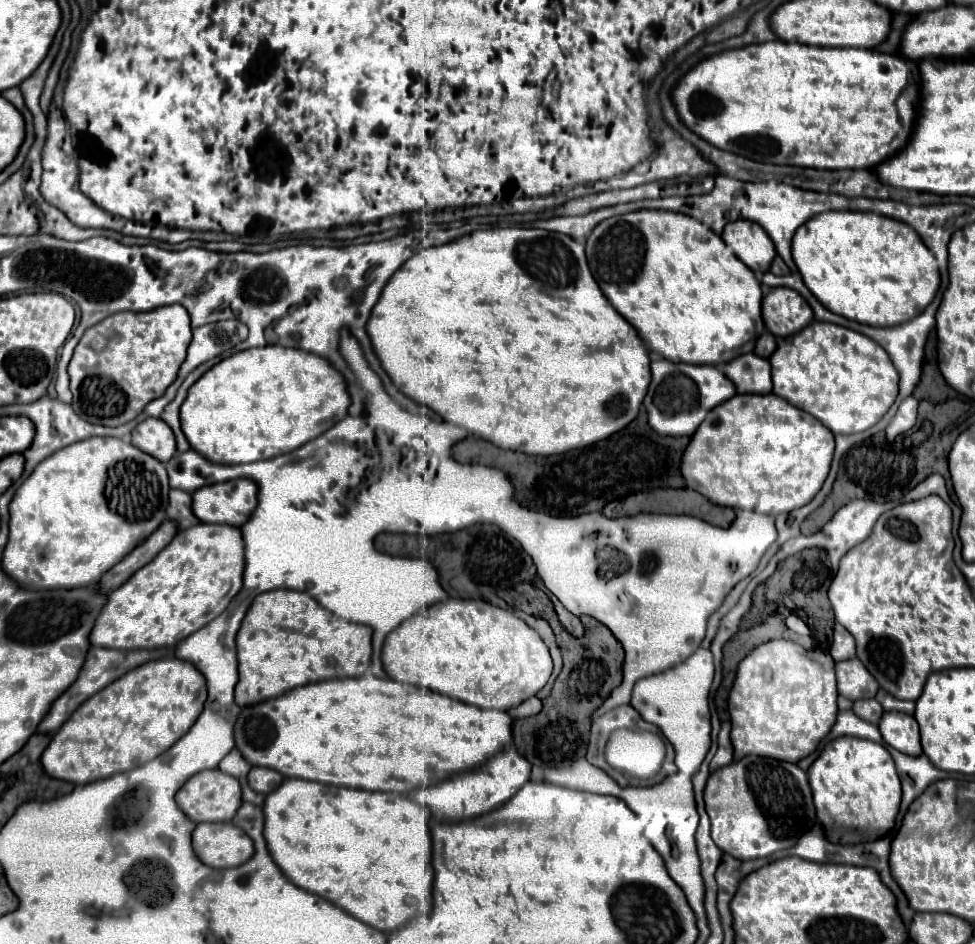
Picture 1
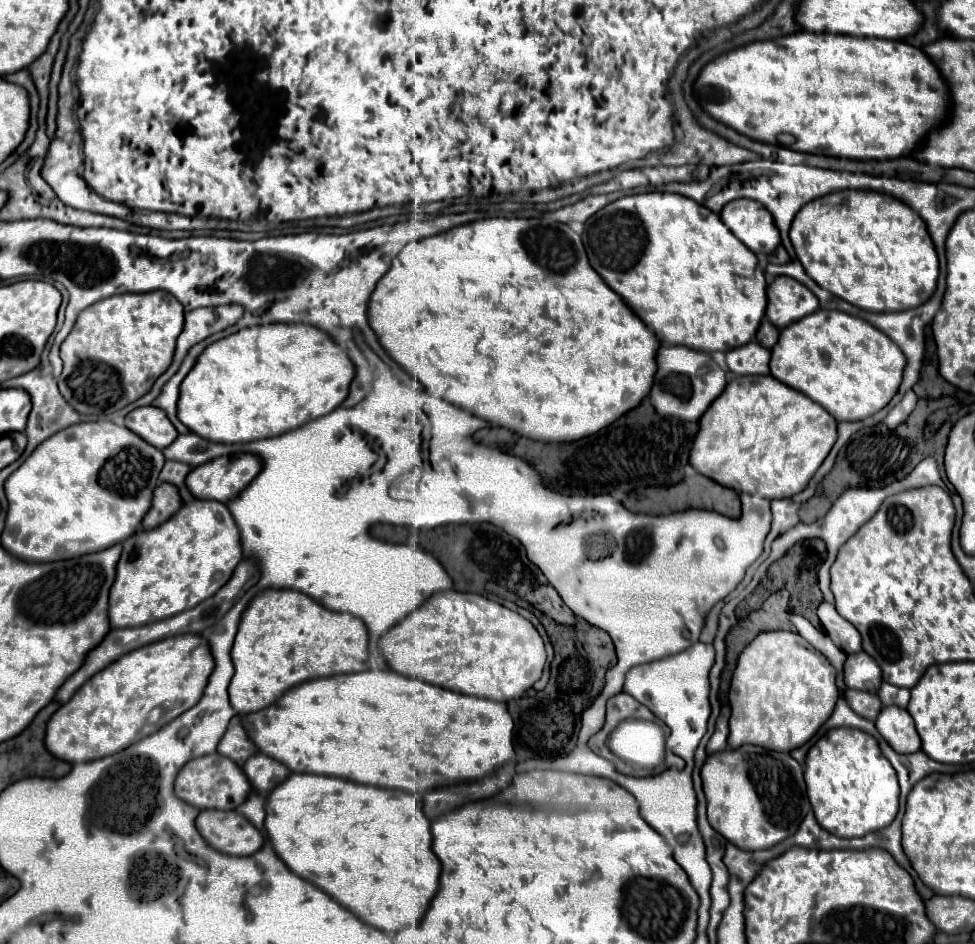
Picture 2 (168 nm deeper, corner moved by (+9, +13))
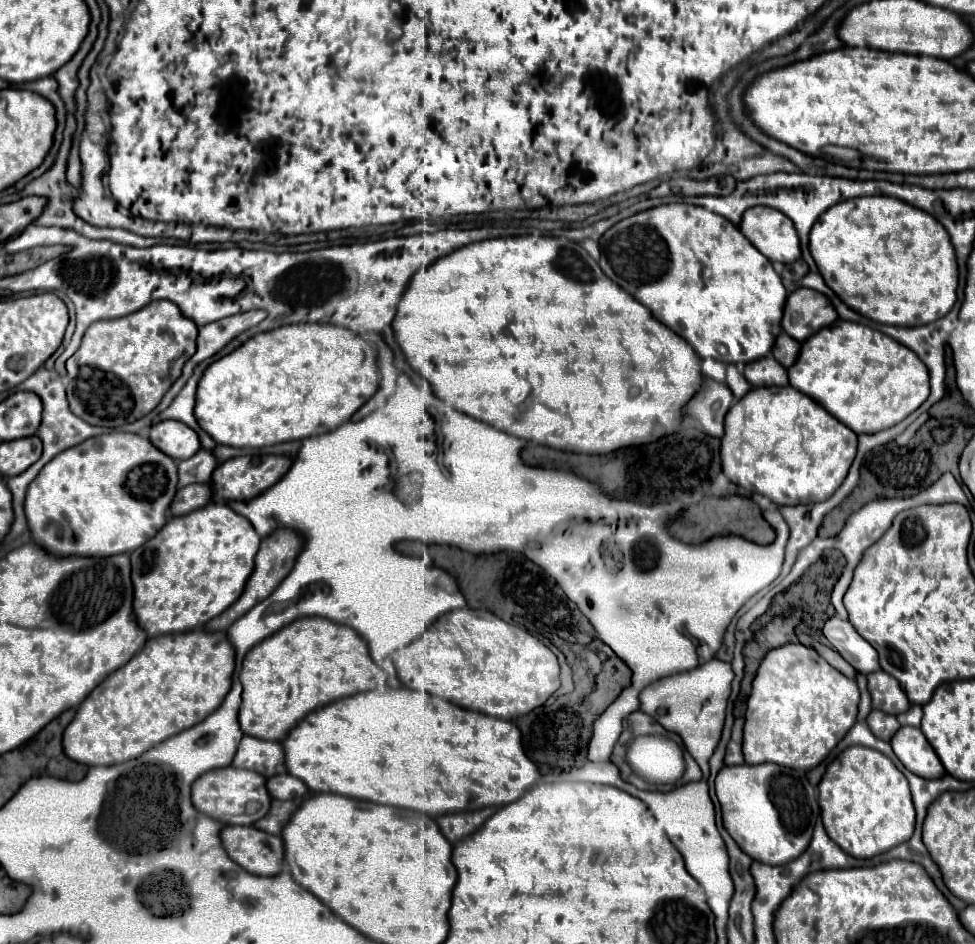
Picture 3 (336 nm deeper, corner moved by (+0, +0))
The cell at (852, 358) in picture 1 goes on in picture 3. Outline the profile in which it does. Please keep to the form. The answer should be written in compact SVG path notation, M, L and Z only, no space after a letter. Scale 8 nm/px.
M838 319L802 343L800 357L788 369L790 385L818 401L854 433L878 433L914 413L930 395L928 367L896 339L862 323Z

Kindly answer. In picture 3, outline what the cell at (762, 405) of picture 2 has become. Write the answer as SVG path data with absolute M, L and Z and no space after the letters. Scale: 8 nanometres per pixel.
M756 387L750 389L740 401L736 401L726 413L724 421L726 433L722 437L720 457L722 471L740 485L742 491L752 491L752 499L758 504L768 521L770 511L778 511L779 506L820 503L828 499L844 481L858 447L858 435L822 409L812 397L786 387Z

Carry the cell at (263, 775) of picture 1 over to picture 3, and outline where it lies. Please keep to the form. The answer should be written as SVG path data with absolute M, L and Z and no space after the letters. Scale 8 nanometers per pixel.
M290 773L270 777L266 785L268 785L268 791L274 799L294 799L294 797L302 797L308 791L306 783L296 779Z

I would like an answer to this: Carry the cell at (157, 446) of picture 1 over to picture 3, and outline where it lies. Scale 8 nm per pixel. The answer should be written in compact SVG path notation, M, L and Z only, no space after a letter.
M162 421L152 425L150 429L150 441L164 453L172 455L176 461L192 457L196 451L200 451L200 439L196 431L188 429L188 425L180 421Z

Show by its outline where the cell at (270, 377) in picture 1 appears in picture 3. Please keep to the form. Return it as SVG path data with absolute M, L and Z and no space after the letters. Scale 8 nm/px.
M296 323L296 325L284 325L266 333L258 333L250 337L246 343L242 343L238 349L228 353L226 357L214 361L206 371L204 377L200 379L200 389L196 393L196 421L198 425L220 445L230 445L230 447L266 447L266 445L276 445L284 441L296 441L320 433L328 433L340 423L346 423L378 389L380 383L380 373L376 367L376 353L372 345L360 337L358 333L346 329L346 327L336 327L332 323Z

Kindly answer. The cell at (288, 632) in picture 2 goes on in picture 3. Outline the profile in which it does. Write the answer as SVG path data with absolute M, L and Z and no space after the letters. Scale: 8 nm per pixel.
M304 617L300 621L294 621L292 625L280 629L278 633L256 645L244 659L240 671L240 681L244 691L238 715L242 733L264 741L284 741L288 733L294 729L294 725L300 723L308 713L342 697L370 691L376 671L378 667L370 659L366 643L350 627L332 623L322 617Z

